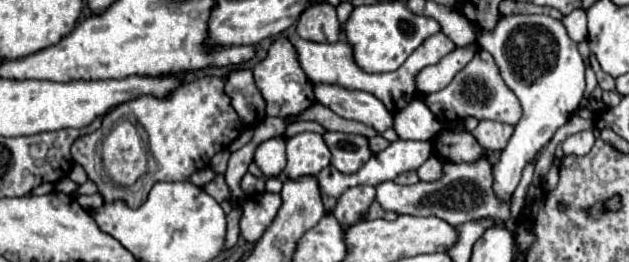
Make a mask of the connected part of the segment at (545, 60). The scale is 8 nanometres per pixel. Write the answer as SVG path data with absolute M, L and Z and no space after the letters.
M504 16L492 32L478 30L478 46L492 54L502 80L518 96L524 110L508 146L492 168L494 196L502 202L510 202L524 166L534 160L534 156L552 140L554 132L578 110L586 90L584 62L562 22L550 16Z

